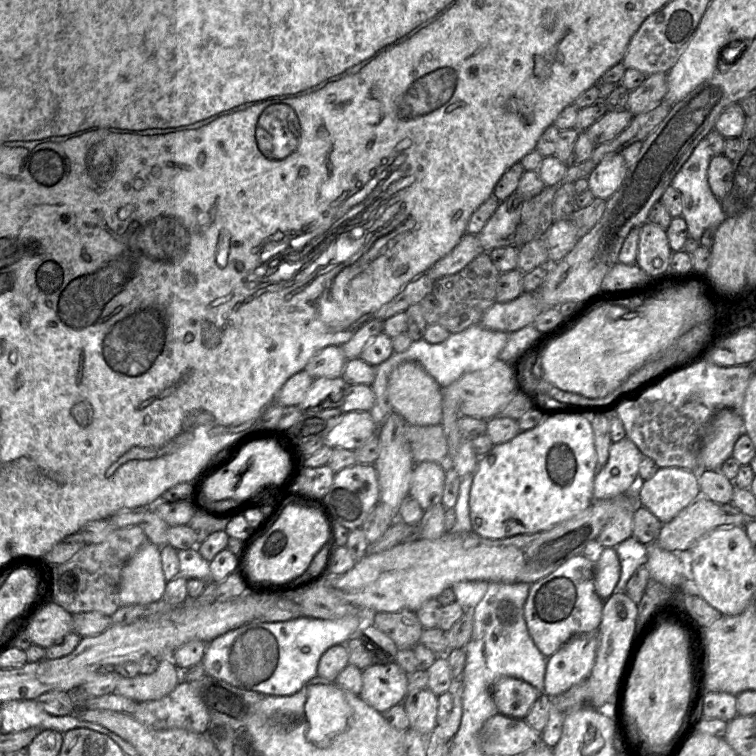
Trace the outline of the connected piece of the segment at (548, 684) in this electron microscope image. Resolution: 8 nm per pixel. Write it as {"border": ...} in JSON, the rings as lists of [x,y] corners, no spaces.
{"border":[[[596,631],[574,636],[550,656],[546,661],[544,693],[553,697],[587,679],[595,663],[597,646]]]}

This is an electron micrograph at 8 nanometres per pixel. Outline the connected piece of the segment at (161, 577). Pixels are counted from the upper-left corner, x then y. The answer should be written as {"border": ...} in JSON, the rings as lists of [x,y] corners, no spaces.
{"border":[[[149,542],[128,561],[121,573],[121,606],[147,606],[162,599],[167,581],[162,568],[160,547]]]}

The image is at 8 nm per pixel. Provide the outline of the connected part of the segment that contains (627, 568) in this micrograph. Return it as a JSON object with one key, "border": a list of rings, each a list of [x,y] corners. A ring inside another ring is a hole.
{"border":[[[630,537],[615,547],[621,569],[614,593],[624,593],[629,579],[640,566],[647,562],[647,546]]]}

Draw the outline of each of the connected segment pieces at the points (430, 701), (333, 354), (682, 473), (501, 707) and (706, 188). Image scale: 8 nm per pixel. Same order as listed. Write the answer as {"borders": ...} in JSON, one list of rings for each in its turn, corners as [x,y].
{"borders":[[[[428,688],[408,693],[402,705],[410,721],[410,728],[430,735],[437,724],[438,696]]],[[[329,346],[317,353],[305,366],[306,371],[312,378],[339,378],[346,365],[341,346]]],[[[675,467],[659,468],[652,478],[640,481],[633,493],[663,524],[701,496],[698,473]]],[[[501,677],[492,687],[497,712],[515,719],[524,719],[540,695],[531,684],[514,677]]],[[[704,138],[695,147],[671,183],[671,186],[682,194],[682,217],[686,221],[689,237],[696,241],[700,241],[707,228],[717,228],[727,218],[721,201],[714,196],[708,183],[707,173],[712,157],[713,153],[710,149],[708,139]]]]}

